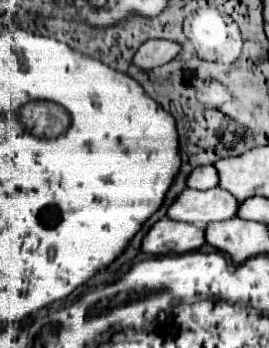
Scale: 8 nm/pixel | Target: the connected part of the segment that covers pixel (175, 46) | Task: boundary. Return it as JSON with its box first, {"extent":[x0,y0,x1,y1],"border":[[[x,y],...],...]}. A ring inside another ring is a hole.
{"extent":[134,38,182,70],"border":[[[160,38],[146,40],[140,46],[140,50],[136,52],[134,64],[144,70],[150,70],[150,68],[162,66],[162,64],[170,62],[172,58],[176,58],[180,50],[182,50],[182,44],[176,40],[160,40]]]}

